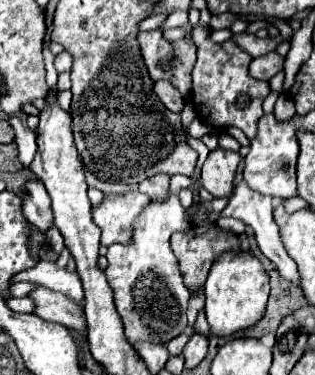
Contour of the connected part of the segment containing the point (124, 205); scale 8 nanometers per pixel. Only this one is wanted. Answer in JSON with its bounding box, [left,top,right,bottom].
[93,191,149,245]

